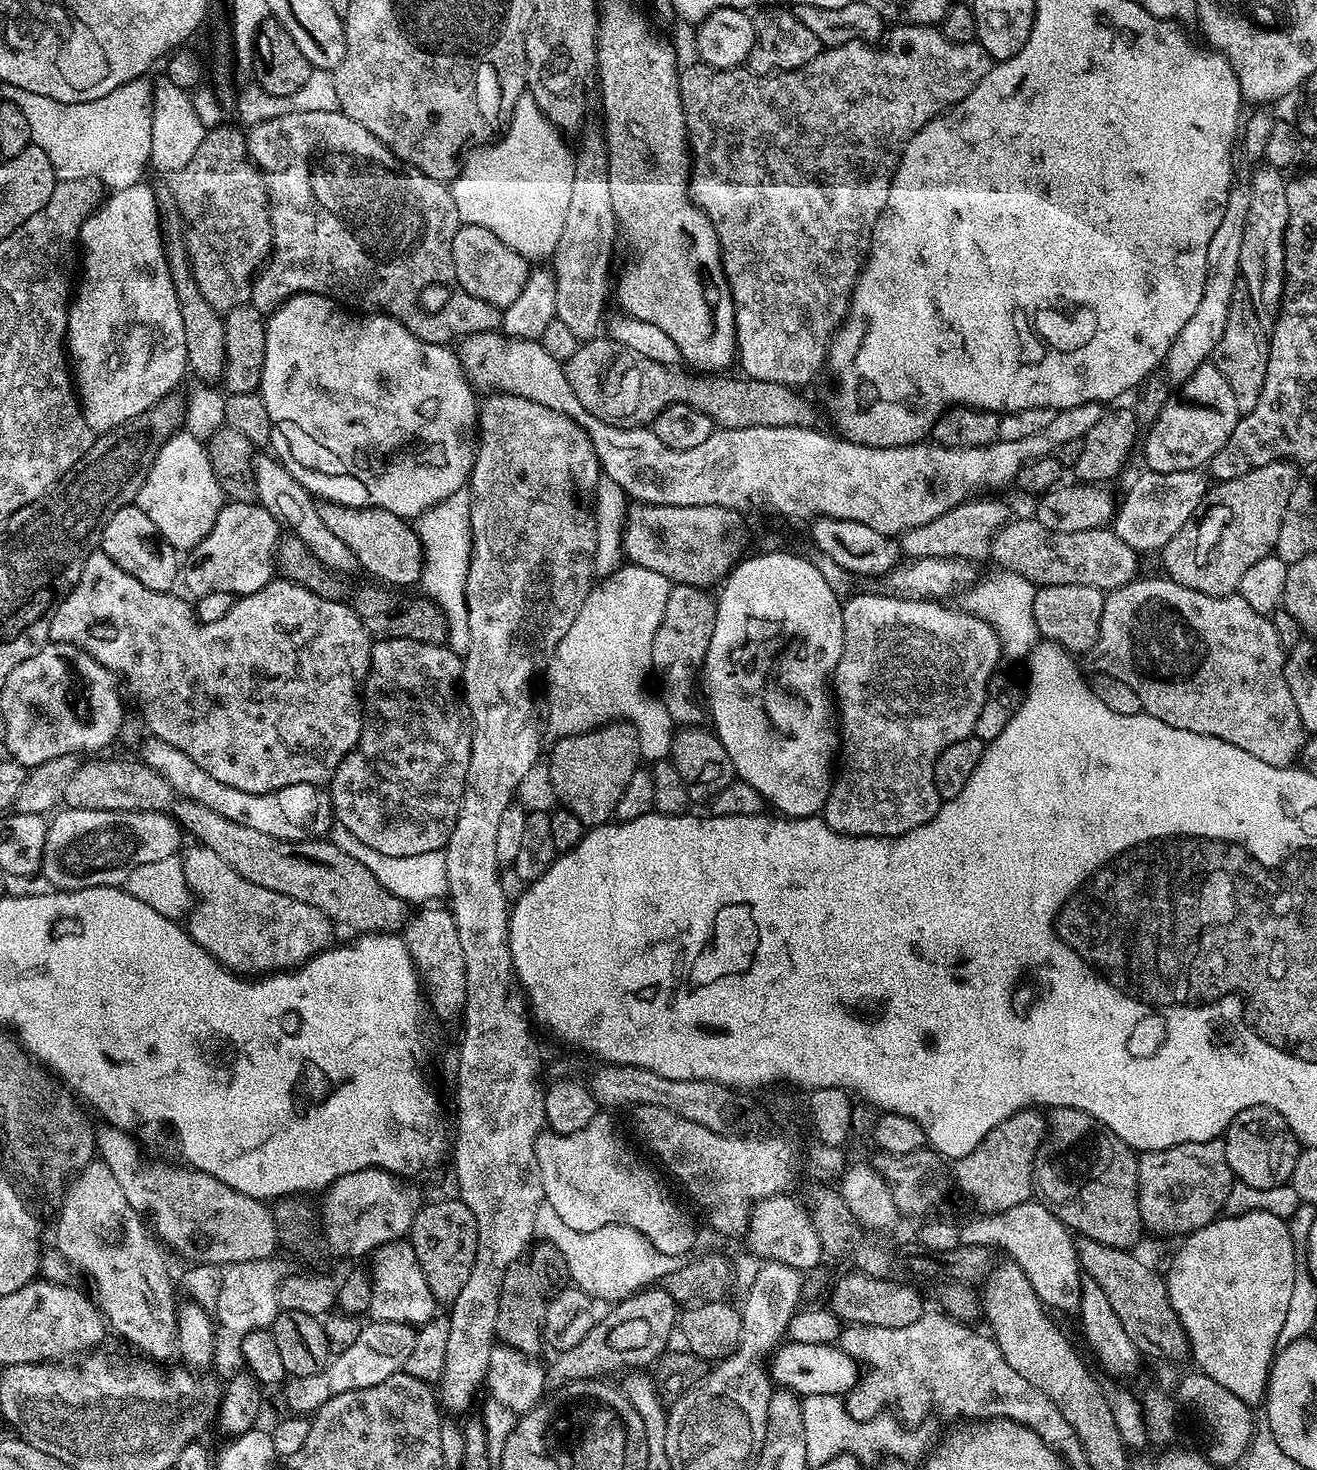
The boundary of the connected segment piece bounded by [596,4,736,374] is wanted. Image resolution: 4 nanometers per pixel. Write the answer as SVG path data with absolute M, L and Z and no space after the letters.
M608 4L599 9L598 27L596 30L596 74L598 77L598 92L600 88L600 104L604 107L604 132L603 139L608 149L608 170L610 180L611 201L613 212L616 215L619 235L624 236L628 243L628 261L620 272L620 277L614 280L614 296L620 303L619 311L625 316L633 316L642 322L651 322L653 326L659 326L668 337L678 346L680 357L686 365L693 364L693 369L703 370L708 374L716 374L721 370L733 367L736 360L736 311L734 310L734 298L728 285L728 279L722 266L720 257L720 243L710 222L710 218L699 208L688 194L688 181L690 179L690 149L688 146L688 131L686 130L686 118L680 101L680 73L676 68L676 52L660 36L652 36L644 16L635 12L628 4Z

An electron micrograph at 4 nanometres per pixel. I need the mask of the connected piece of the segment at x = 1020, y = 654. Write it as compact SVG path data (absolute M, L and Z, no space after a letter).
M996 570L988 577L977 579L971 588L959 593L958 604L965 612L982 618L998 634L1003 659L1023 661L1038 643L1034 622L1034 594L1037 586L1016 572Z

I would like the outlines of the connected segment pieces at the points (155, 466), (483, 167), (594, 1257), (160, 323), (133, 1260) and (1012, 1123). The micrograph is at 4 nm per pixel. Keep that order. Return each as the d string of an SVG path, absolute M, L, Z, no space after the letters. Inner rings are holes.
M187 430L177 431L176 435L171 436L158 450L135 503L142 514L154 522L162 538L166 538L172 548L196 548L198 542L210 534L220 509L226 503L224 491L214 478L207 447L202 441L191 436Z
M531 94L520 96L506 125L506 135L473 151L451 181L461 221L490 230L518 254L551 257L561 237L574 181L574 156L570 150L568 153L563 139L540 113Z
M547 1202L540 1203L538 1214L534 1214L534 1230L543 1243L553 1244L562 1250L571 1283L600 1302L619 1302L633 1296L641 1288L663 1281L682 1263L679 1256L662 1254L662 1250L658 1250L637 1228L631 1228L629 1224L607 1224L598 1230L585 1232L570 1230L570 1226L566 1226L566 1222L554 1214L554 1206Z
M141 182L135 184L134 186L130 186L129 188L117 188L115 191L111 193L101 203L100 207L96 209L92 215L86 218L86 222L82 226L82 230L80 231L80 239L78 241L79 247L83 249L84 252L84 281L80 284L80 289L75 289L74 295L71 297L69 306L68 306L68 334L66 337L66 352L70 357L71 367L74 369L74 384L78 389L78 399L80 401L80 407L84 410L84 417L86 418L86 422L88 425L92 427L93 433L99 434L101 432L109 432L110 429L115 428L117 423L123 421L125 419L126 413L124 413L124 408L136 408L132 410L147 410L152 407L152 405L159 402L159 400L164 399L165 396L169 395L173 391L172 388L176 383L179 382L180 379L183 378L184 372L189 371L188 366L188 351L186 350L186 329L182 327L182 310L180 309L180 303L178 302L178 294L174 294L174 282L170 278L170 270L168 269L168 263L166 262L166 258L164 257L164 236L160 233L160 211L158 210L158 206L156 205L156 194L155 191L150 187L147 188L147 183Z
M93 1159L68 1180L62 1195L63 1202L60 1221L56 1224L56 1236L60 1239L59 1251L67 1256L75 1269L81 1268L92 1279L92 1284L96 1287L95 1299L111 1331L113 1328L118 1335L129 1340L149 1361L164 1362L160 1360L168 1360L172 1355L175 1357L178 1352L178 1301L176 1302L176 1296L172 1293L172 1276L168 1273L165 1249L150 1227L149 1221L126 1200L122 1185L118 1183L118 1178L114 1178L114 1170L110 1170L104 1160Z
M1035 1107L1021 1108L1006 1122L994 1126L970 1154L955 1161L950 1176L960 1187L960 1192L984 1214L1009 1210L1019 1203L1031 1201L1034 1196L1032 1182L1032 1163L1046 1135L1045 1117ZM1037 1112L1037 1113L1036 1113ZM953 1176L953 1177L952 1177Z

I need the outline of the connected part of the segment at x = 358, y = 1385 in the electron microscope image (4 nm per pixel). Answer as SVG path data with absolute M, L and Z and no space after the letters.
M385 1320L371 1321L362 1327L354 1344L341 1349L333 1360L318 1374L291 1377L285 1383L284 1398L287 1406L299 1415L314 1414L317 1409L338 1394L350 1390L365 1389L384 1382L404 1367L405 1360L417 1341L417 1329L413 1325L386 1322Z

